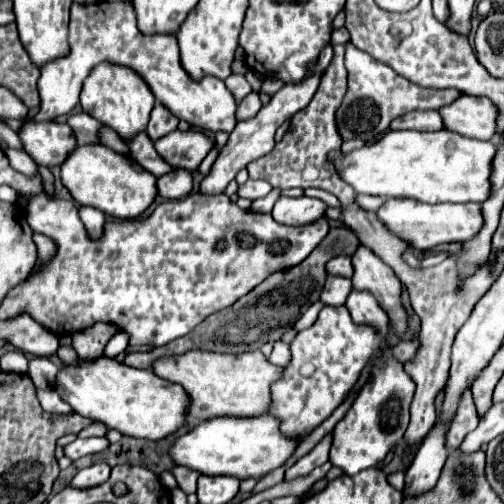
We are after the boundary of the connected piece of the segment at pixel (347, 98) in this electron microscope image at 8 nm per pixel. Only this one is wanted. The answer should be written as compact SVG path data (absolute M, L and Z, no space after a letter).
M348 43L346 49L346 71L348 71L348 87L346 95L342 99L342 105L336 111L336 127L342 137L342 141L348 139L362 139L366 143L374 141L382 133L390 129L390 123L396 117L402 117L410 111L440 111L444 105L454 103L464 93L458 89L430 89L420 87L406 77L398 75L390 65L370 57L364 51L358 51L352 43Z

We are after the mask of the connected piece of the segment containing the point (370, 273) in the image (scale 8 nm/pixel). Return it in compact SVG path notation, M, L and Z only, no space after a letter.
M364 245L356 249L356 253L352 255L352 263L354 289L372 293L376 301L380 301L380 307L388 313L394 335L404 337L410 317L402 303L402 283L396 273L392 273L392 269L388 269L388 265L384 265L384 261Z

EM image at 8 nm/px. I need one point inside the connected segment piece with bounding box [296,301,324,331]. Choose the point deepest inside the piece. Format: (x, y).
(309, 317)

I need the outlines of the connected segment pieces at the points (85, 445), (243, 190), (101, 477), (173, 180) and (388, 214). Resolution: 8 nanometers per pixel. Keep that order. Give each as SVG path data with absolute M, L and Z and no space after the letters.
M94 437L94 439L76 439L70 445L64 447L64 455L70 457L72 461L84 457L84 455L92 455L92 453L100 453L108 447L106 437Z
M248 179L244 185L238 187L238 195L246 197L250 201L266 197L270 191L272 191L272 185L268 185L268 181L252 181L252 179Z
M94 463L86 469L80 469L74 475L72 485L80 487L80 489L88 489L88 487L96 487L96 485L108 481L108 477L110 477L110 465L108 463Z
M172 169L158 179L158 193L164 199L184 199L192 191L192 171Z
M388 199L384 207L376 211L380 221L400 239L408 241L414 249L426 251L442 243L470 241L484 225L480 203L440 203L428 205L412 199Z

